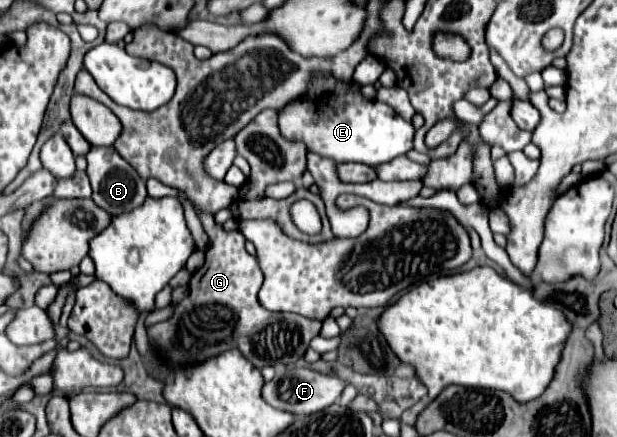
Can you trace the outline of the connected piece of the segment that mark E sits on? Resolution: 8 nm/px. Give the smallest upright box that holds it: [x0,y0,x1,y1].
[279,75,415,167]

